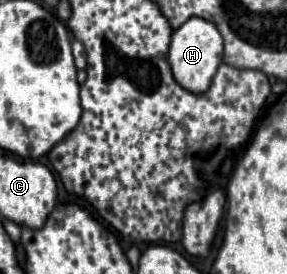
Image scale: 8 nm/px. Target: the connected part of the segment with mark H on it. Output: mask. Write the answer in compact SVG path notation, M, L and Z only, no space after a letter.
M190 18L172 34L168 60L174 72L174 80L192 94L204 94L210 88L210 82L222 62L222 52L224 48L222 48L222 36L218 28L212 22L206 22L202 18Z

